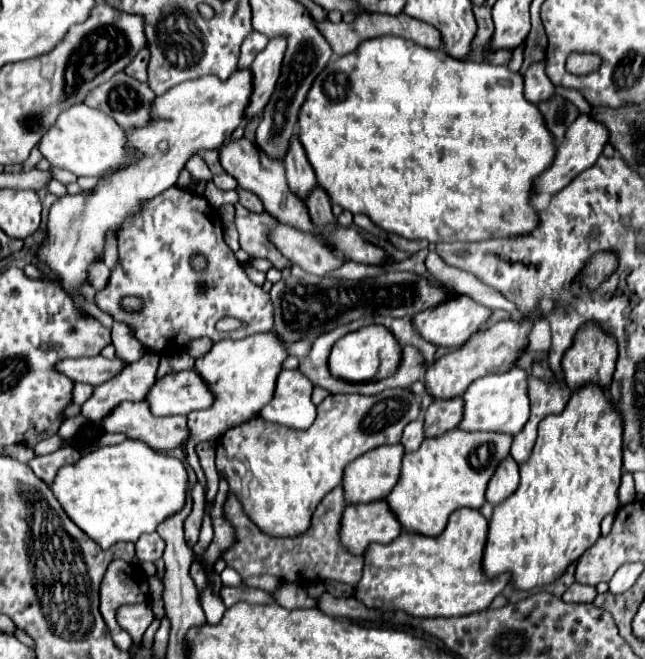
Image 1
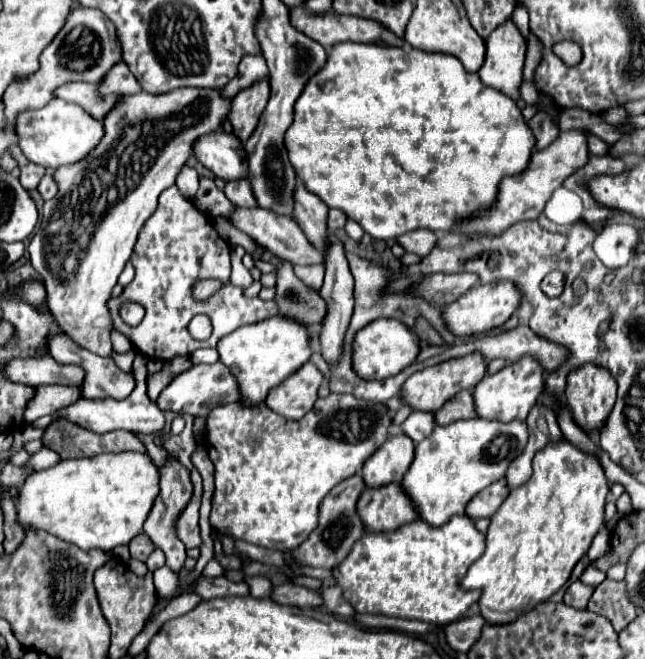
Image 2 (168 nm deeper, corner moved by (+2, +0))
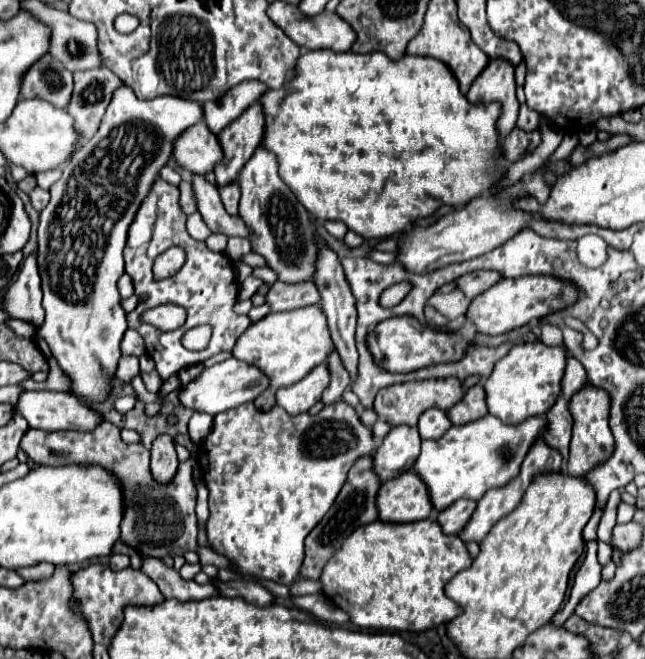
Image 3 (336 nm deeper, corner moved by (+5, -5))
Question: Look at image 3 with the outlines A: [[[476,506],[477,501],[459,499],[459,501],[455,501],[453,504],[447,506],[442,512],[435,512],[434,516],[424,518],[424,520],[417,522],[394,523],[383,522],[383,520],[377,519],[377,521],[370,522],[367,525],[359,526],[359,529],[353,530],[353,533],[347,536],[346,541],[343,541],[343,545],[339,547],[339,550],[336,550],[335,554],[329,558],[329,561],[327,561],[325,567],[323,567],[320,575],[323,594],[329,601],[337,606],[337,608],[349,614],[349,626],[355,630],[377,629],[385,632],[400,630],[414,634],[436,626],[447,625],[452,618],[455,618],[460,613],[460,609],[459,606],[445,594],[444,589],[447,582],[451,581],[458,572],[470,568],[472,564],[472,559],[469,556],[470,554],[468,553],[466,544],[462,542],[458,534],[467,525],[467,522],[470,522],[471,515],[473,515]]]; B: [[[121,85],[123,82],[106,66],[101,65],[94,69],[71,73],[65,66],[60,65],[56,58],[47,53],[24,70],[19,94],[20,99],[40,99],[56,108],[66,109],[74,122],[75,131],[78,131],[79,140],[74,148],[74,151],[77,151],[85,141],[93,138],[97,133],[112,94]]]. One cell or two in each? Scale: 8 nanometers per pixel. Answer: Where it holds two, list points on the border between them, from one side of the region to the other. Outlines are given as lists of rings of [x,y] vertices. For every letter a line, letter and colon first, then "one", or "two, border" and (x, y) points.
A: two, border (433, 516), (445, 533), (457, 535)
B: two, border (72, 73), (73, 86), (66, 108)

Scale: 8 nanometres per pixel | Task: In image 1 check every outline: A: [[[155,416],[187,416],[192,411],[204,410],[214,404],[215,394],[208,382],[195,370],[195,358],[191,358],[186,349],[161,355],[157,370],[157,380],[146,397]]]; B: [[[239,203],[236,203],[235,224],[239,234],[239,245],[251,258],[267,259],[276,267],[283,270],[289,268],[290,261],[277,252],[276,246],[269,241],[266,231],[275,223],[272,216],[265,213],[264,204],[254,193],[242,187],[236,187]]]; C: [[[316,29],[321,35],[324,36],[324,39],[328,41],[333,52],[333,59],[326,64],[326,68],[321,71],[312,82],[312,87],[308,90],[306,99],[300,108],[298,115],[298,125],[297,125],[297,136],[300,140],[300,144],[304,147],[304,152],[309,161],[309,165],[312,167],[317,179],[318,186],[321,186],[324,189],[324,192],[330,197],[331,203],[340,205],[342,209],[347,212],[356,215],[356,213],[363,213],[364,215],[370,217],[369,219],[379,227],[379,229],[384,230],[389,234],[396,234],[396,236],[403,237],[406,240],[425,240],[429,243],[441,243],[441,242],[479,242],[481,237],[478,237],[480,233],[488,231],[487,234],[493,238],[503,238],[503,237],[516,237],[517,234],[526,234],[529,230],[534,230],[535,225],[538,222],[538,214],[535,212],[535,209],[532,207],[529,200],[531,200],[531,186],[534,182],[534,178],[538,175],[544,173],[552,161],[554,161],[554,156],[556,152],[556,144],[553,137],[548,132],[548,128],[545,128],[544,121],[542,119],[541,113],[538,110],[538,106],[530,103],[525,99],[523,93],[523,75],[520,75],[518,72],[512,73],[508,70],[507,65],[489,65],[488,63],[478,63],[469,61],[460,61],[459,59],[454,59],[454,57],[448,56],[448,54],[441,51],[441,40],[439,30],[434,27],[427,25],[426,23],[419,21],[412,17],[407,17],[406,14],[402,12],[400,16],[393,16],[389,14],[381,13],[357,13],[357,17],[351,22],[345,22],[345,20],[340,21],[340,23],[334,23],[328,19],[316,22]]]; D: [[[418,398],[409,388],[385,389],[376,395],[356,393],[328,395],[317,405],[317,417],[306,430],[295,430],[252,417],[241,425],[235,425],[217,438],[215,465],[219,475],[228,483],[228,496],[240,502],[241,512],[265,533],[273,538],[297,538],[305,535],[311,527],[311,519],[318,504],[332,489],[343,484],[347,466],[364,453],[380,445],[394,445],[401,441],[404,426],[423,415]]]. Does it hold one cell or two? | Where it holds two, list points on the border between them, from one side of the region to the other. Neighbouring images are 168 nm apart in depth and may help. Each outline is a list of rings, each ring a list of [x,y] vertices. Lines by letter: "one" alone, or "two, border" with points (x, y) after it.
A: two, border (194, 368), (172, 371), (157, 379)
B: two, border (239, 201), (245, 208), (253, 212), (264, 213)
C: two, border (440, 49), (421, 47), (399, 36), (382, 35), (367, 38), (353, 50), (334, 57)
D: one

